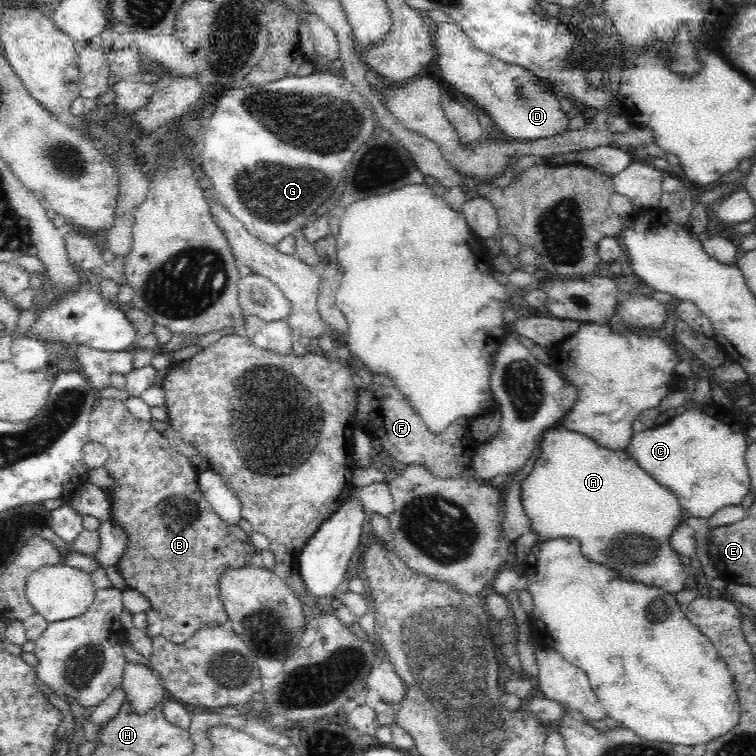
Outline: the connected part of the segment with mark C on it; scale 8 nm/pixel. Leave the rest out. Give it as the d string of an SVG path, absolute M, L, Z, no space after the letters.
M718 406L689 408L676 418L664 421L654 428L632 434L632 440L625 448L654 480L670 489L676 495L681 507L694 518L710 518L716 510L724 506L738 506L750 492L750 475L745 463L745 454L750 440L746 440L745 425L733 415L732 410Z

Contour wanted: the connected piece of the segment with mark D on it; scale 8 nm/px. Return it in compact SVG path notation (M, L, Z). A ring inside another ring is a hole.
M454 21L435 24L432 36L442 78L452 84L456 91L468 96L473 105L484 110L499 133L516 141L534 141L570 131L571 120L562 112L559 96L532 71L518 64L506 64L482 52Z

